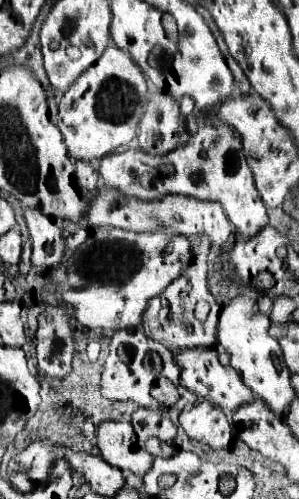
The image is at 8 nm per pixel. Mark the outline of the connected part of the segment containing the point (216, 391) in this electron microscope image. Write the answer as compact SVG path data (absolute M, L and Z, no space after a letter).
M178 350L174 352L174 362L180 368L180 382L192 390L200 400L208 400L214 406L236 410L244 402L250 402L254 398L252 390L244 386L240 372L234 370L230 364L224 366L218 358L216 350Z

